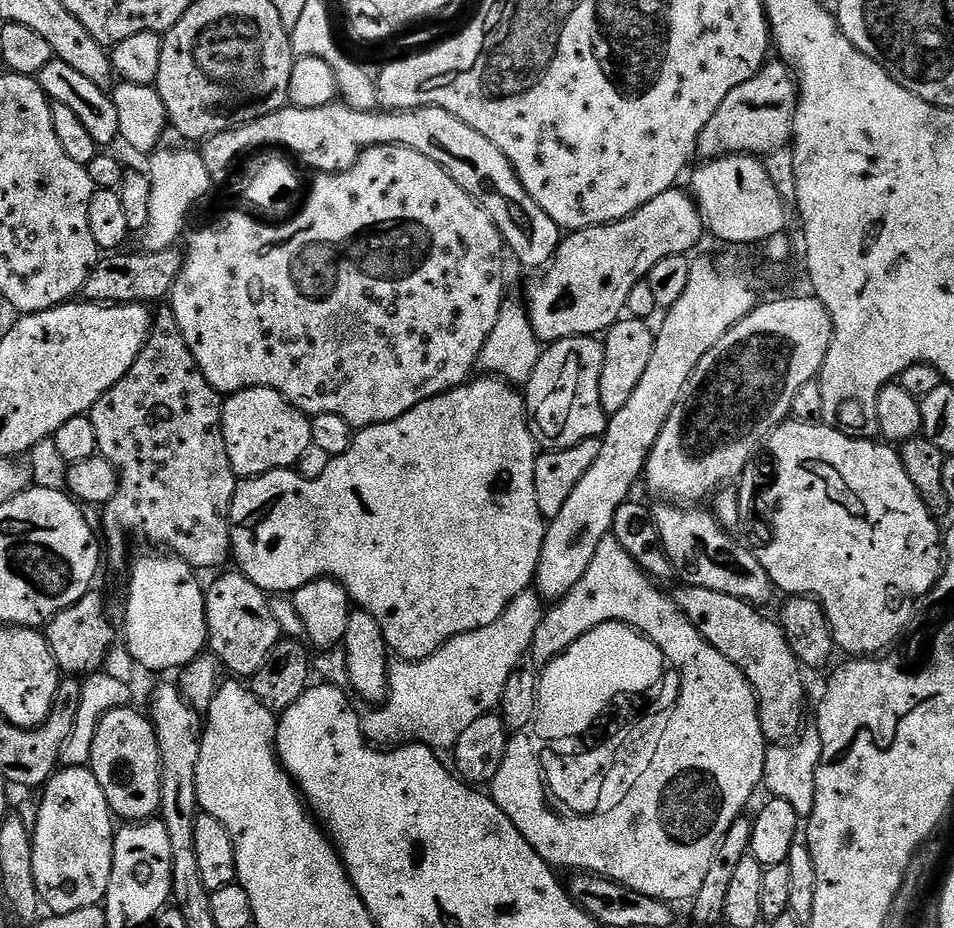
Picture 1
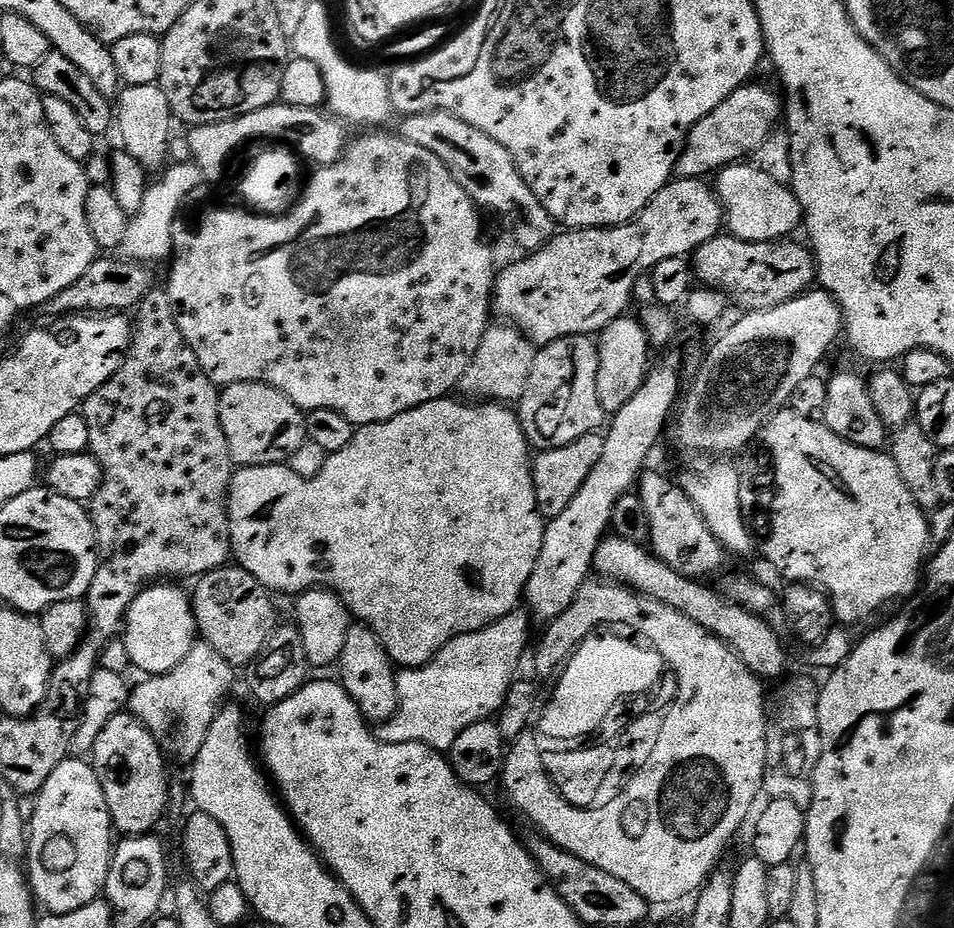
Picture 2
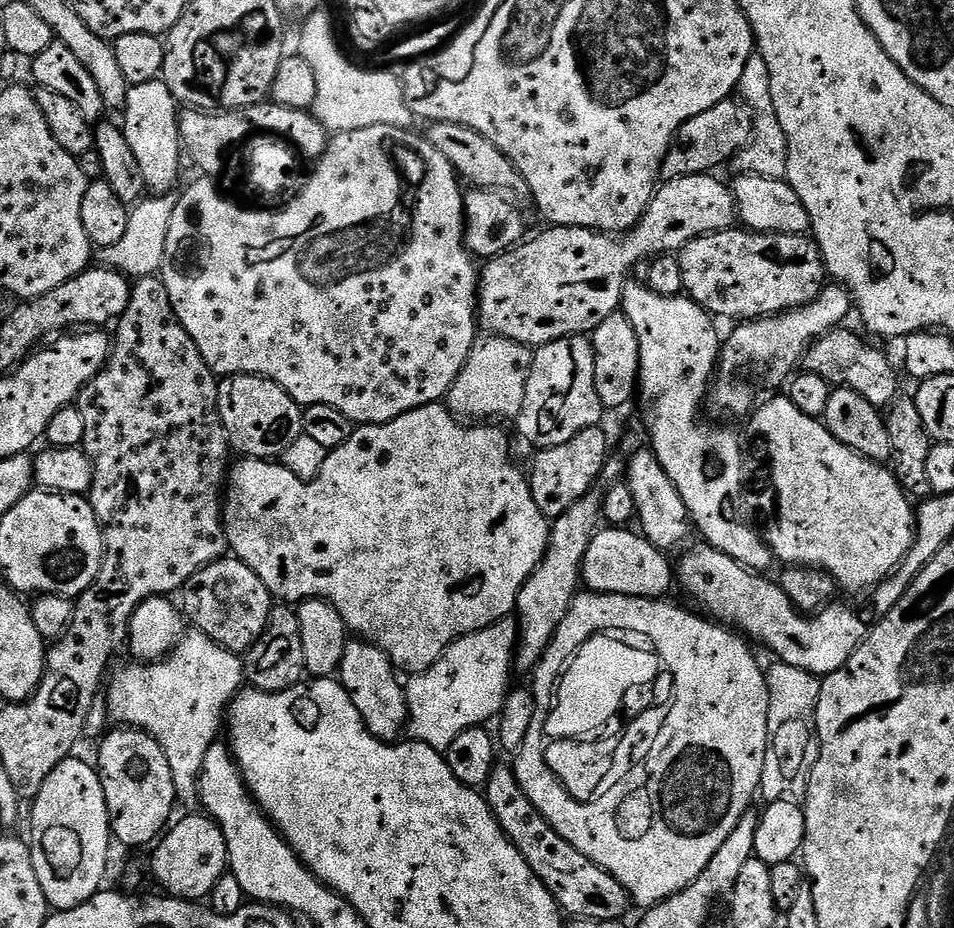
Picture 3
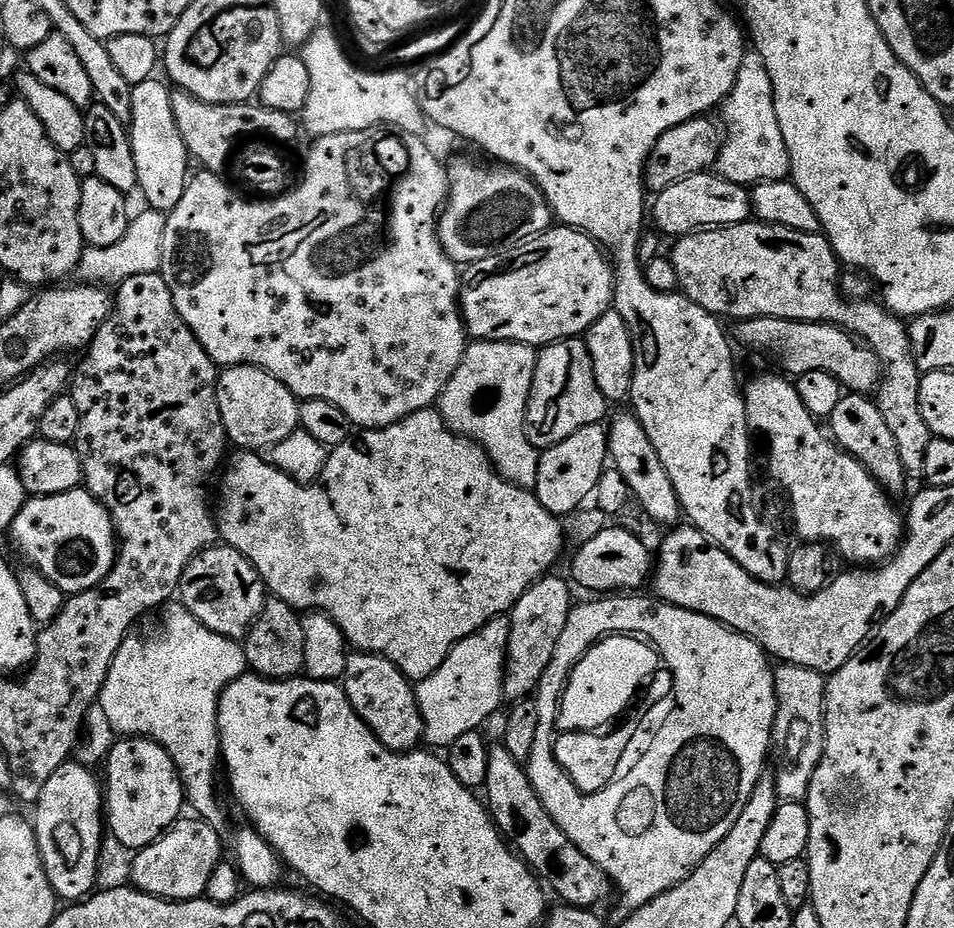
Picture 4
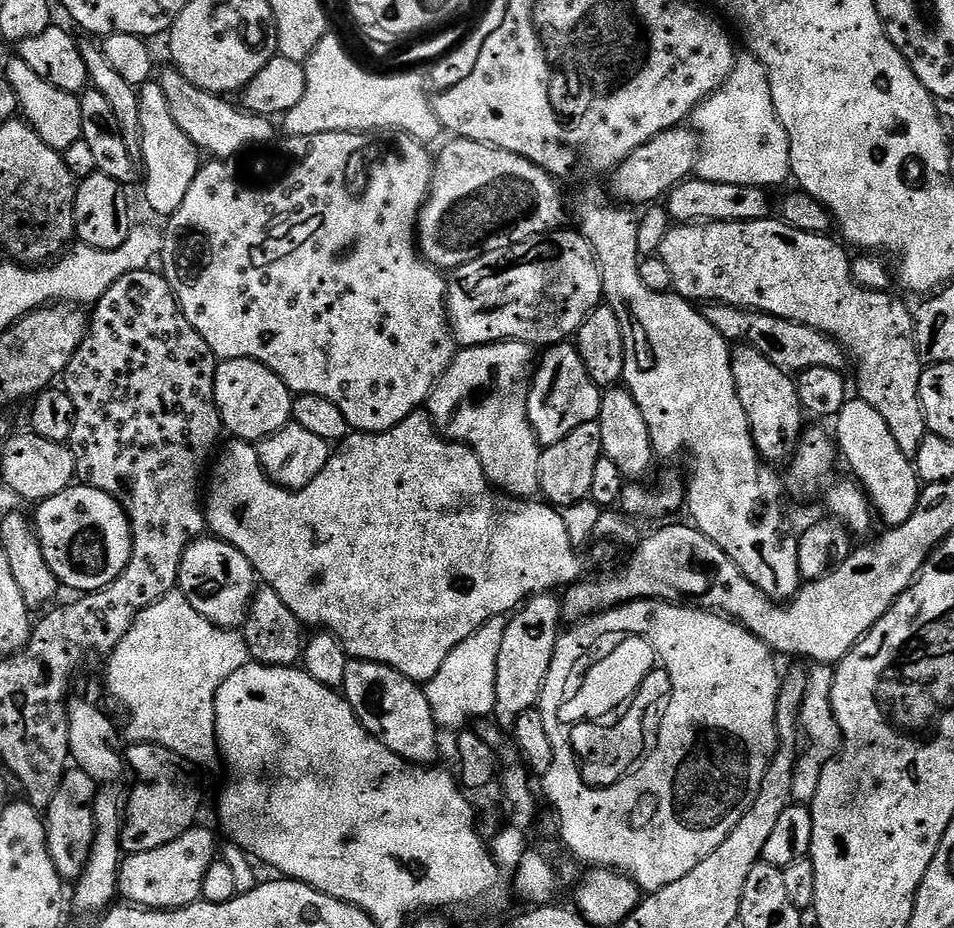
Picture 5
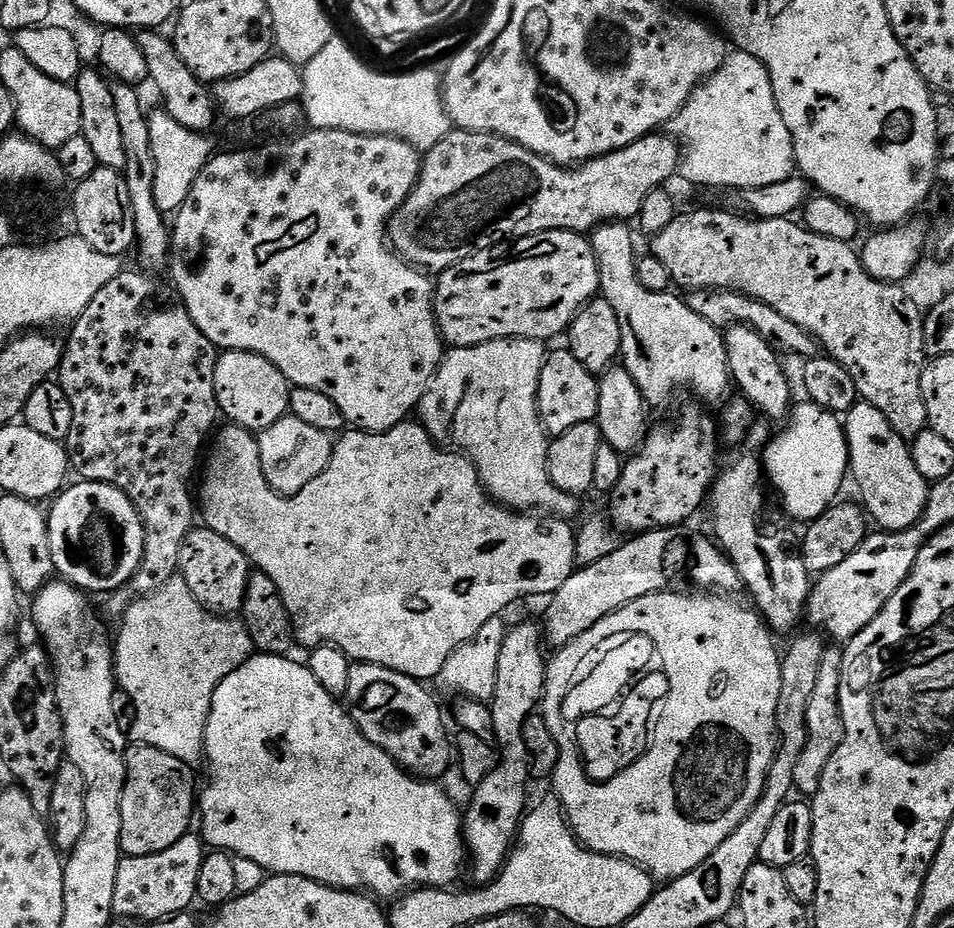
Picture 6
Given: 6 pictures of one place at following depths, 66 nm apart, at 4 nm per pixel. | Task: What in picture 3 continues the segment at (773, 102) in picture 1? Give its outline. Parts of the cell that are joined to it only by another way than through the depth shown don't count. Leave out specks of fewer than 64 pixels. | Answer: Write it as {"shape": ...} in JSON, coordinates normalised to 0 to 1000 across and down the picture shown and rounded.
{"shape":[[[764,106],[753,110],[744,119],[723,127],[713,137],[713,143],[704,159],[698,166],[694,190],[696,194],[705,194],[716,190],[737,190],[749,186],[759,176],[766,173],[788,151],[788,117],[775,106]]]}

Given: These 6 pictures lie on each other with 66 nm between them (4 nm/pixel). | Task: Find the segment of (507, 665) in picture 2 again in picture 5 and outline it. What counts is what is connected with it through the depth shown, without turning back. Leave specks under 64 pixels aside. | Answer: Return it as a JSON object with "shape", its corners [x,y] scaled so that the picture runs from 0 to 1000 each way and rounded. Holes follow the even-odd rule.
{"shape":[[[527,664],[514,666],[493,688],[486,689],[482,698],[493,700],[492,707],[475,705],[463,713],[463,722],[455,726],[453,733],[448,734],[444,747],[451,759],[458,786],[465,787],[475,780],[478,787],[485,786],[494,776],[502,777],[512,774],[520,766],[520,749],[518,735],[522,731],[522,699],[526,696],[526,683],[530,683],[531,667]],[[502,772],[507,772],[503,773]],[[486,780],[486,781],[485,781]]]}

